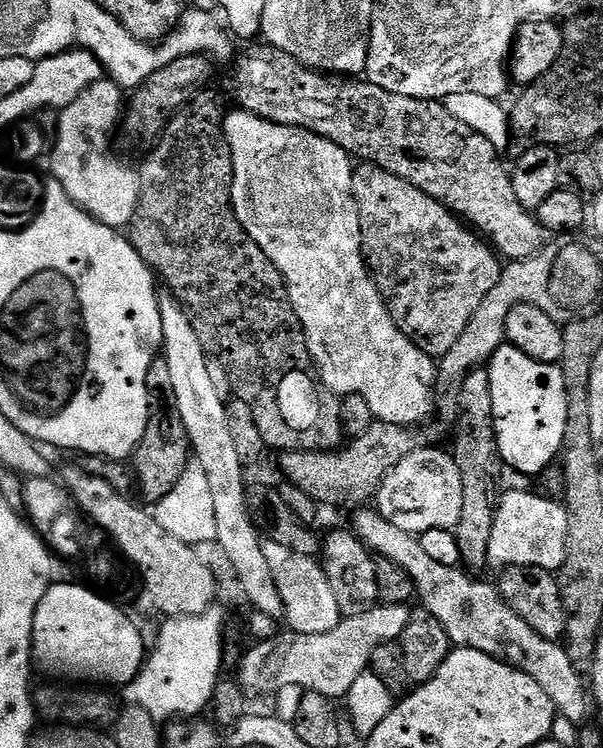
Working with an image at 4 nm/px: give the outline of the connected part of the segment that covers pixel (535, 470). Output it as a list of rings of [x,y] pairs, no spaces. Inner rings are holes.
[[[507,342],[492,355],[487,365],[492,403],[492,425],[501,461],[516,472],[534,478],[559,457],[566,434],[566,382],[559,364],[534,362]]]

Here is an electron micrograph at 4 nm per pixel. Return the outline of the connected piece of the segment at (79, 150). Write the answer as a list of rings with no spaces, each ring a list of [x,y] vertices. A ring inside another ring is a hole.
[[[102,78],[90,86],[86,86],[72,102],[59,109],[59,120],[55,135],[60,140],[55,153],[55,178],[62,184],[62,190],[83,212],[89,212],[100,224],[117,230],[127,229],[134,218],[136,203],[140,197],[138,172],[135,167],[123,164],[112,153],[112,131],[121,123],[126,109],[125,89],[119,88],[113,80]]]

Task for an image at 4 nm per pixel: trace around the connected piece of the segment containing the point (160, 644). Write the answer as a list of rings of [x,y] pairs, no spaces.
[[[220,606],[197,616],[179,616],[163,621],[156,645],[151,645],[143,668],[122,688],[124,704],[146,710],[157,722],[176,722],[196,716],[212,702],[215,686],[222,679],[220,651],[224,648],[224,612]]]

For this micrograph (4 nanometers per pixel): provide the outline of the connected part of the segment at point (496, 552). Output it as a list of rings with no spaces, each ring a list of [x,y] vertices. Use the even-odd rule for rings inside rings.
[[[535,491],[508,492],[499,497],[496,517],[490,530],[488,564],[501,564],[501,569],[543,568],[555,573],[566,558],[568,512],[563,503],[538,498]]]

